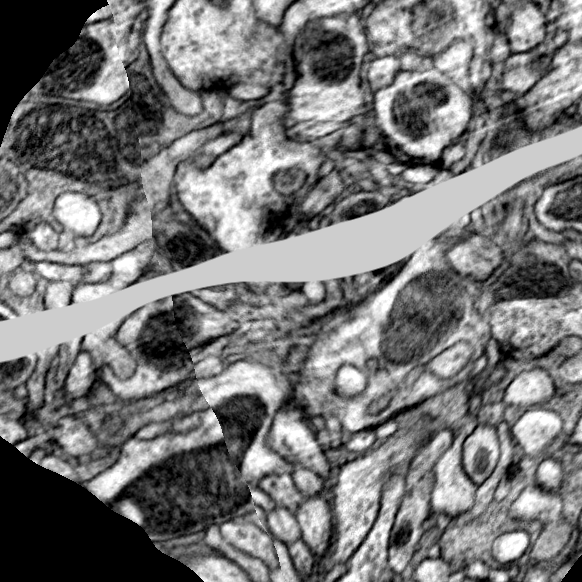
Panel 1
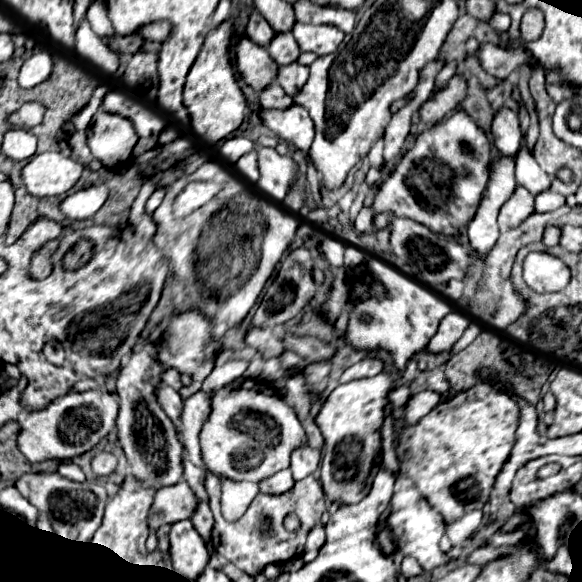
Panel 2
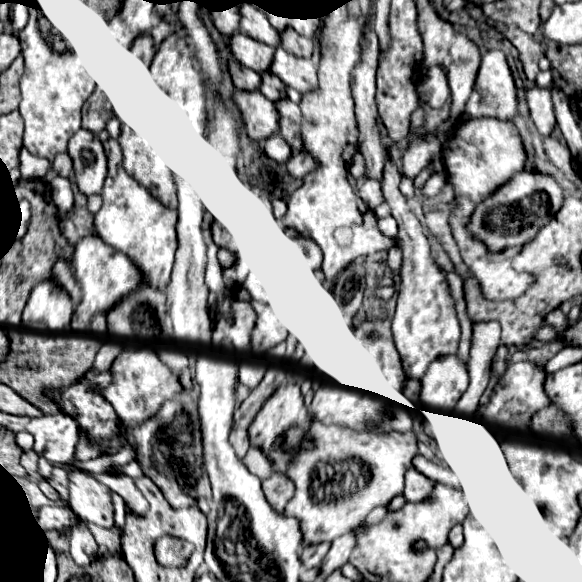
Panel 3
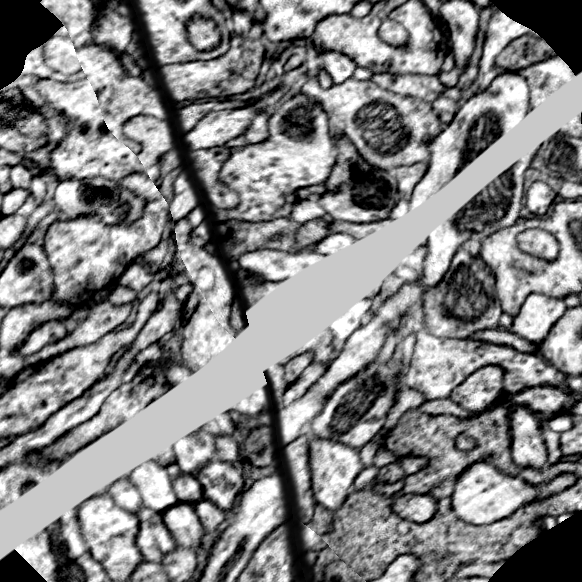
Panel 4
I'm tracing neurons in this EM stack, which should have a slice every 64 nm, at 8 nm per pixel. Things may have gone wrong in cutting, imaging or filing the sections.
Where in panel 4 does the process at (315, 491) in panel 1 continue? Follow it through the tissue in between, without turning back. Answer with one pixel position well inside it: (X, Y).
(227, 450)

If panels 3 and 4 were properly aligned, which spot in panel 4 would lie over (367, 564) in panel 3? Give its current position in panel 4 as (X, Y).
(432, 60)

